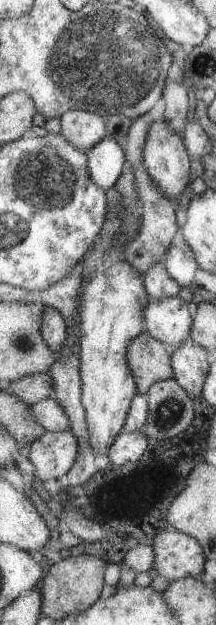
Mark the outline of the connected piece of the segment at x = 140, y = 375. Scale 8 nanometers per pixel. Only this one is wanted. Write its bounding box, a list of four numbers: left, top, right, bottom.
[127,332,175,396]

